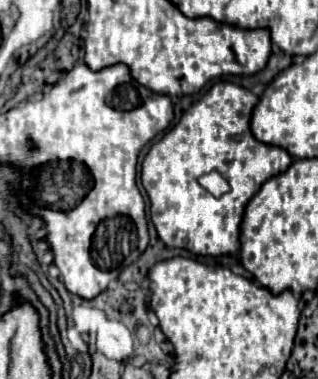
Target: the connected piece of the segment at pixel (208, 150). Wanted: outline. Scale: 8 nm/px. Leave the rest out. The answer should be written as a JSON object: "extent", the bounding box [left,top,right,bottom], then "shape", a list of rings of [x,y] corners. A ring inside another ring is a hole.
{"extent":[141,82,293,256],"shape":[[[217,82],[207,90],[207,94],[201,100],[197,100],[181,116],[181,120],[157,144],[151,146],[141,166],[141,184],[151,202],[151,220],[155,224],[155,230],[167,246],[185,248],[197,256],[221,256],[221,254],[239,252],[239,226],[241,226],[241,218],[243,218],[247,202],[259,192],[265,180],[285,172],[293,162],[287,150],[277,146],[267,146],[253,138],[249,130],[249,118],[257,100],[259,98],[253,92],[237,84]],[[213,170],[219,172],[231,186],[231,190],[221,198],[211,196],[197,182],[201,174],[207,174]]]}

